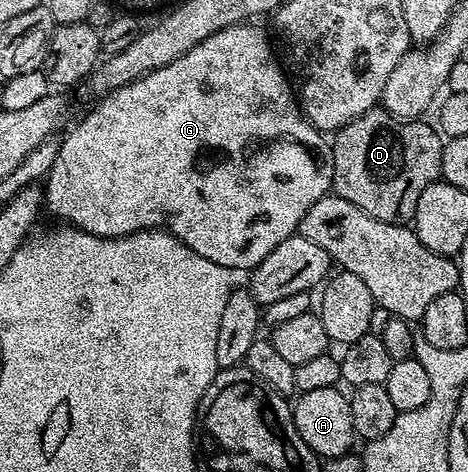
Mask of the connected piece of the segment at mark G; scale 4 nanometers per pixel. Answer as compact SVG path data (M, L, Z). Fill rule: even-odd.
M239 24L229 26L196 44L184 56L164 64L164 68L153 70L135 82L124 84L109 94L99 97L98 103L71 128L66 139L61 139L58 155L52 164L50 173L44 182L44 206L63 223L76 230L94 234L97 238L122 238L125 234L135 234L137 230L165 228L179 238L192 252L204 256L204 260L212 260L212 264L220 264L224 269L237 272L249 272L284 240L291 238L298 229L300 220L304 220L304 212L316 204L316 200L327 197L331 193L334 180L333 165L321 166L318 157L322 154L323 135L307 121L300 109L296 90L290 87L278 58L274 55L274 46L270 38L258 24Z

